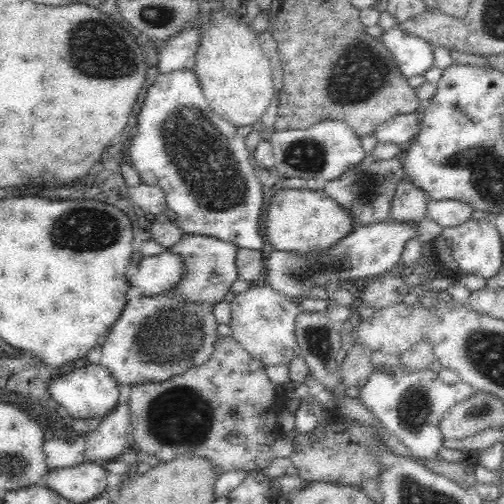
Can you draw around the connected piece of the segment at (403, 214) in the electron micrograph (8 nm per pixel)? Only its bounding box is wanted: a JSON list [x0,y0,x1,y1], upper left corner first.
[388,179,428,223]

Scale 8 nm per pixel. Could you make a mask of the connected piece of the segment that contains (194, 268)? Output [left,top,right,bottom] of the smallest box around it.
[170,234,239,303]

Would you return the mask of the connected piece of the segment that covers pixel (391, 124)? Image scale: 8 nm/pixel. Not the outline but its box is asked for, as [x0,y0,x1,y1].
[374,111,421,144]

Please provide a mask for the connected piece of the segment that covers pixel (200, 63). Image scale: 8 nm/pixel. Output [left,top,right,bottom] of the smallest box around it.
[194,9,275,128]

